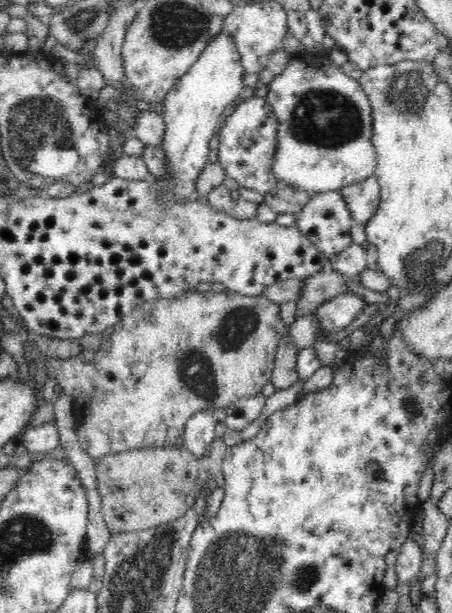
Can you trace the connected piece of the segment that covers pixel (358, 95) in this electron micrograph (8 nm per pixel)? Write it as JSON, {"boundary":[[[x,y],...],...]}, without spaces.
{"boundary":[[[306,52],[301,56],[292,57],[290,62],[286,64],[284,72],[279,76],[275,76],[272,82],[266,86],[268,89],[268,95],[265,100],[270,103],[272,109],[274,109],[274,114],[278,117],[278,150],[276,150],[276,156],[274,156],[274,164],[272,164],[272,173],[278,177],[278,180],[284,185],[288,184],[290,186],[301,188],[305,191],[311,192],[328,192],[328,191],[338,191],[340,188],[348,186],[354,182],[361,182],[370,178],[374,175],[377,166],[377,152],[374,148],[372,140],[372,105],[368,95],[363,92],[361,85],[357,80],[349,78],[344,72],[344,68],[336,66],[335,64],[330,64],[329,60],[320,60],[318,56],[313,56],[312,53]]]}

